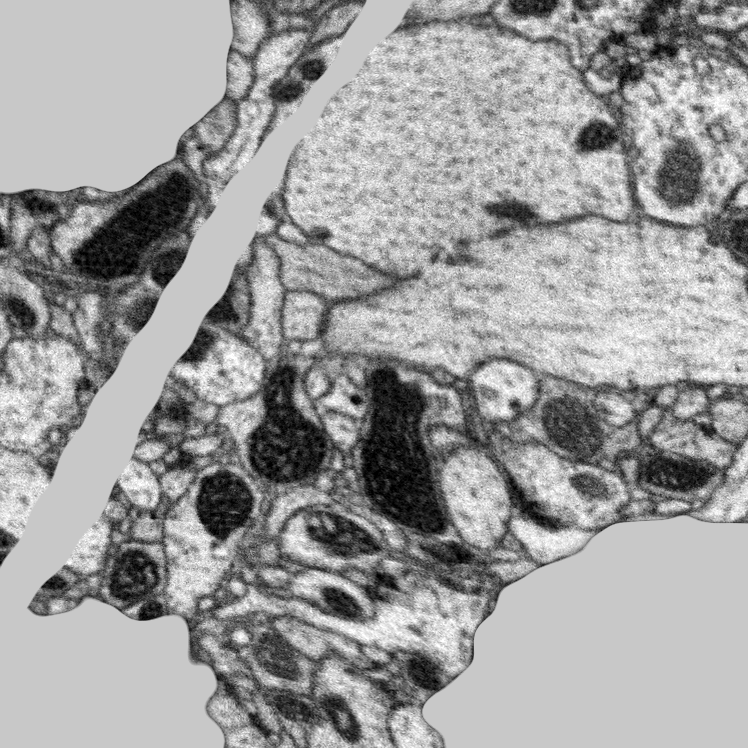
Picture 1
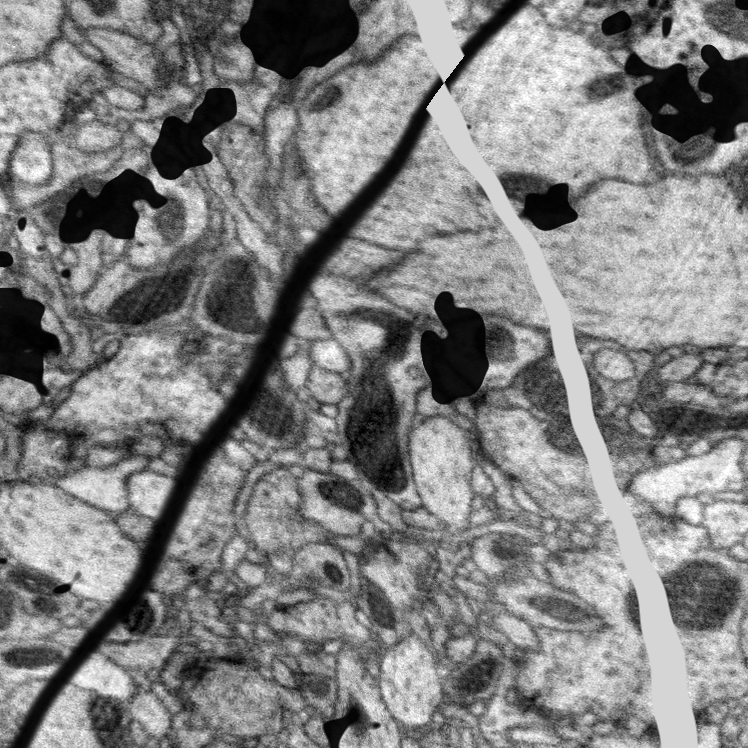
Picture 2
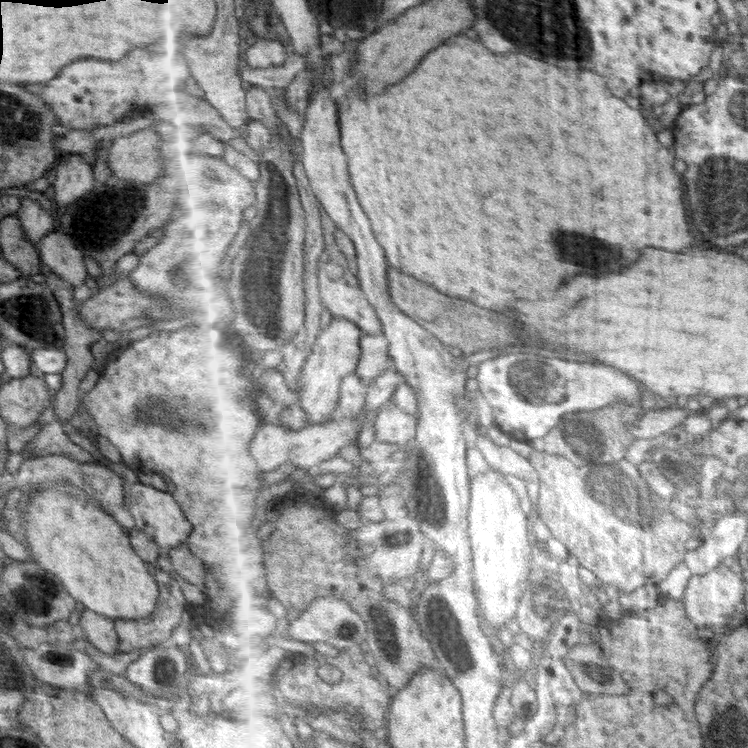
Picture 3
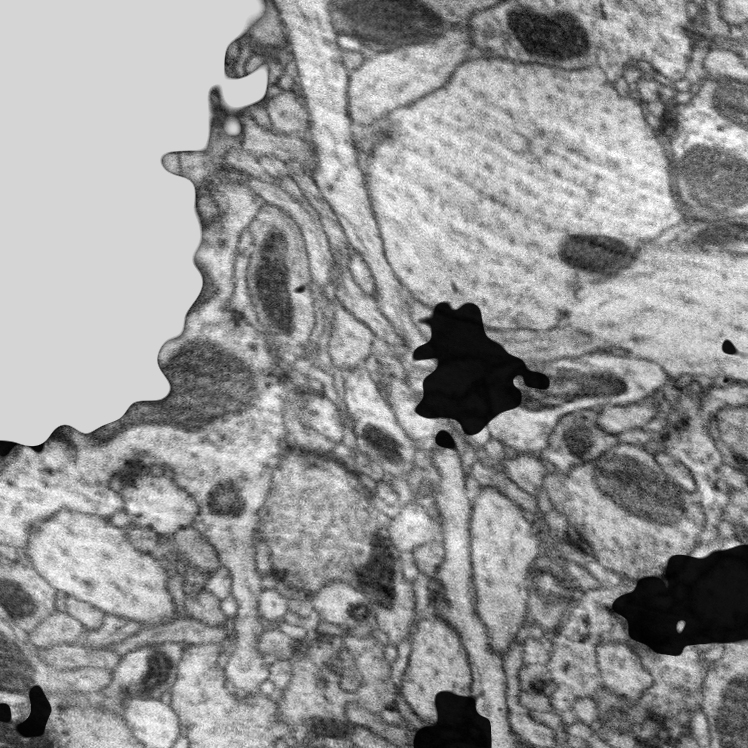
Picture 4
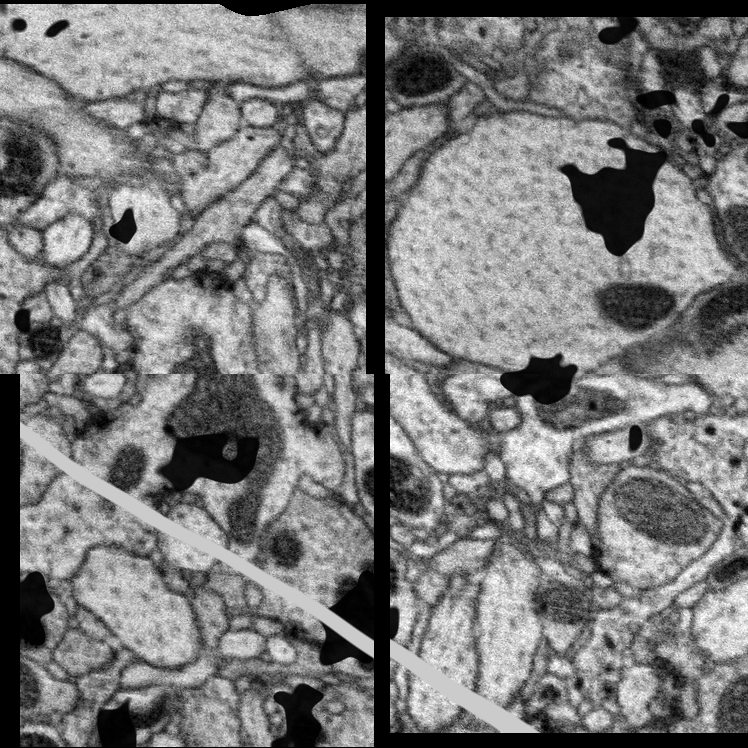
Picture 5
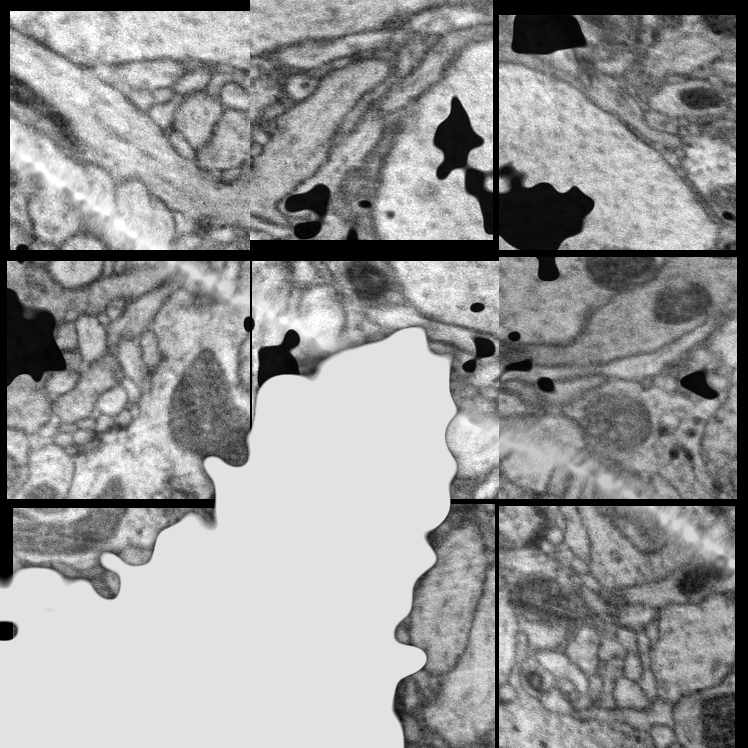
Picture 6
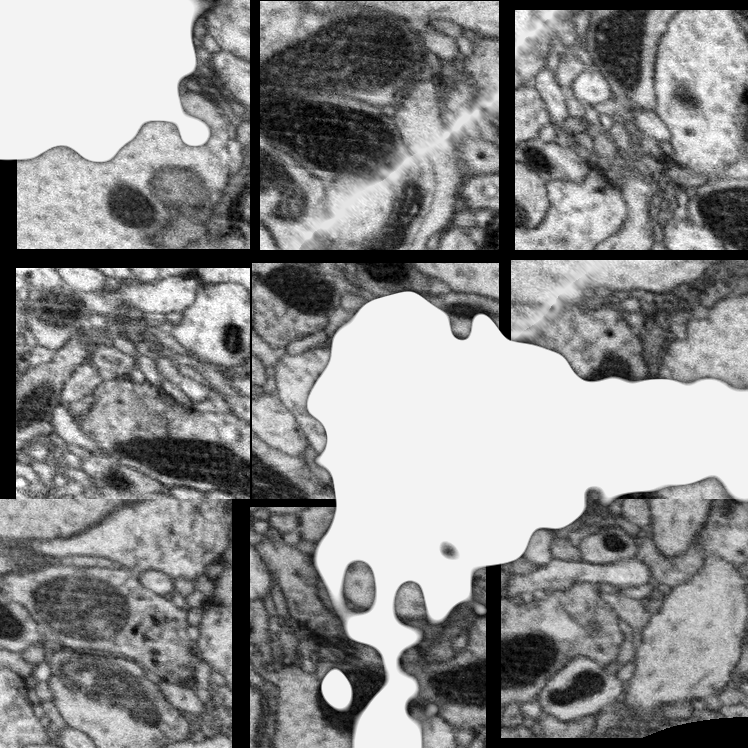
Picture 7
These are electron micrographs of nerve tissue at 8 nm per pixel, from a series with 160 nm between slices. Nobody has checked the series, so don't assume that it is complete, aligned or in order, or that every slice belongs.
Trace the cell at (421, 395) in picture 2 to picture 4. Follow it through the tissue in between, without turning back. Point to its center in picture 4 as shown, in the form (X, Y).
(527, 472)

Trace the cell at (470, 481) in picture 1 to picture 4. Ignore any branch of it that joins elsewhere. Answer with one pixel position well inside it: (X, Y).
(504, 544)

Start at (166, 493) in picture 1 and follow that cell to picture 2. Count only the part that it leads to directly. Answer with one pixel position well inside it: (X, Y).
(144, 389)

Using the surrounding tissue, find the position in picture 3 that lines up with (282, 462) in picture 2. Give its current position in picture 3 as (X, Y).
(316, 515)

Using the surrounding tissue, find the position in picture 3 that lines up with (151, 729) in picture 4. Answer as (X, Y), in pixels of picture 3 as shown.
(151, 743)

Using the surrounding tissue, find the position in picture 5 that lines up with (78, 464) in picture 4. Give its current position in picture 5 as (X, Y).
(122, 481)

